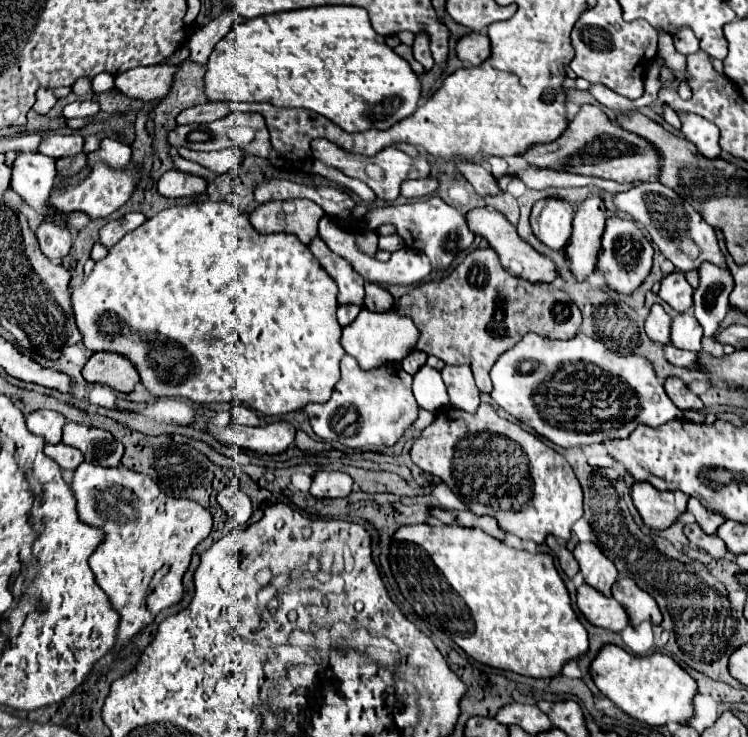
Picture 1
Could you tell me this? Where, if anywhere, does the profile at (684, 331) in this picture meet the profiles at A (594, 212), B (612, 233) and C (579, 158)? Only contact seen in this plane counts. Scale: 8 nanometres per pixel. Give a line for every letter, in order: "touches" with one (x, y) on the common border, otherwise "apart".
A: apart
B: apart
C: apart

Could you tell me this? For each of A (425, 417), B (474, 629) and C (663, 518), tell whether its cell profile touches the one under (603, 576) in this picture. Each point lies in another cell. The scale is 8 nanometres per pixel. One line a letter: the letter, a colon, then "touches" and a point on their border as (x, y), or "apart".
A: apart
B: apart
C: apart

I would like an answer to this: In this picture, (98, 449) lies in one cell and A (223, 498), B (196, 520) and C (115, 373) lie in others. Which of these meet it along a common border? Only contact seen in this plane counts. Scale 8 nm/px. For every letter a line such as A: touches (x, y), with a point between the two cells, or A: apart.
A: apart
B: touches (100, 465)
C: apart

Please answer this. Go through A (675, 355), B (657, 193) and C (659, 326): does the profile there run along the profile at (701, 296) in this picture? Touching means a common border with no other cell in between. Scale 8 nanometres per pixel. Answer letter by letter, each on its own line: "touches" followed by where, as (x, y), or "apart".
A: apart
B: touches (713, 262)
C: apart

